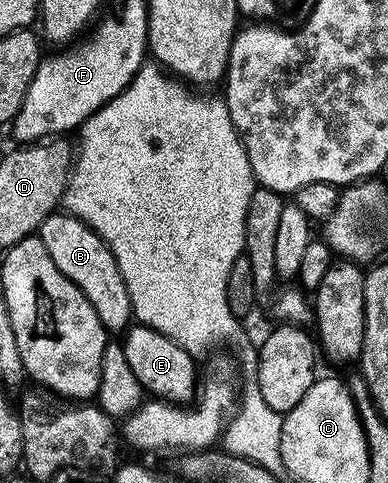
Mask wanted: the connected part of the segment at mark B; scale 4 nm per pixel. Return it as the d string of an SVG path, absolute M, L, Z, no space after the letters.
M56 211L43 220L38 234L41 243L45 243L45 251L49 251L49 259L57 263L57 271L65 275L89 299L93 311L97 311L97 319L112 334L119 335L132 324L131 300L125 287L125 279L117 267L117 259L111 254L111 248L96 235L95 230L88 227L72 213Z

